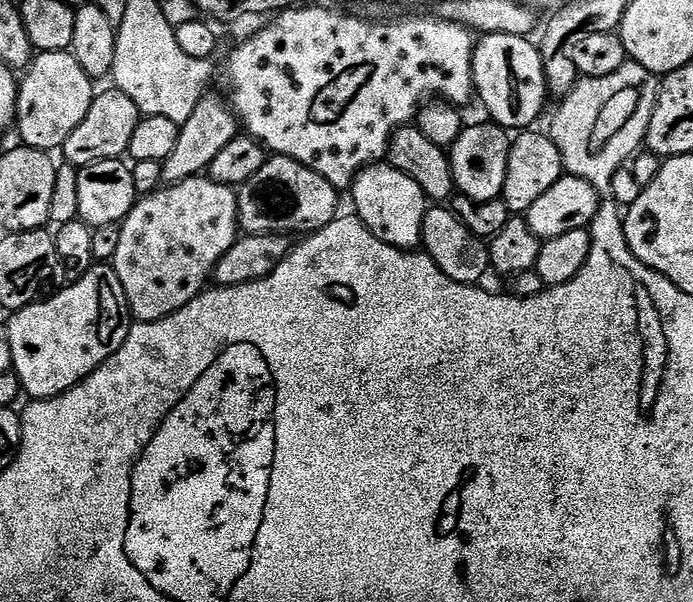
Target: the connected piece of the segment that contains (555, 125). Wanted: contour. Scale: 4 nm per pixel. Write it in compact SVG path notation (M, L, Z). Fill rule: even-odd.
M631 62L624 63L606 78L577 79L567 96L559 101L560 109L557 110L550 129L552 140L558 146L558 154L562 154L565 173L590 182L590 186L594 186L601 194L607 193L617 170L625 167L645 147L644 139L650 118L654 114L657 91L656 75Z

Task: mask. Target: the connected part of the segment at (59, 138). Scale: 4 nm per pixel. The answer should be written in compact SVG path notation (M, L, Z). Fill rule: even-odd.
M71 51L36 52L32 63L23 69L16 94L14 132L20 135L19 143L49 154L55 153L55 148L56 151L63 149L66 138L70 138L82 118L90 114L94 99L92 84L93 77L78 66L78 58L74 58Z

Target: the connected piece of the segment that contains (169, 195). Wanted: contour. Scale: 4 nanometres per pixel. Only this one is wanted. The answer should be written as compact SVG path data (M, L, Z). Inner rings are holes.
M207 174L191 176L177 184L161 186L149 196L139 197L130 214L120 224L118 250L110 267L122 282L124 297L128 303L131 319L136 322L161 320L186 306L205 291L216 269L218 258L234 246L238 238L237 189L220 184Z

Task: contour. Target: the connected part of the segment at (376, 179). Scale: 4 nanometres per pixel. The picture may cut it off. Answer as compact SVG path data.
M387 162L369 164L363 168L350 189L356 219L360 220L382 242L395 248L416 250L421 247L422 222L428 213L430 201L422 186L414 182L402 170L393 168Z

